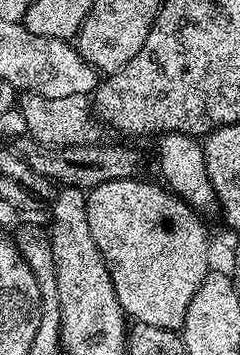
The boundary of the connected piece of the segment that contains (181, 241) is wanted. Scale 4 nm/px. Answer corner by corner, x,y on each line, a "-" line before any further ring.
140,179
106,181
97,186
96,189
92,189
87,193
89,231
93,231
93,243
97,243
97,251
101,251
101,255
105,259
107,270
109,271
109,279
113,281
113,291
117,293
117,299
121,303
121,307
128,318
130,318
132,322
179,331
183,328
185,311
189,311
189,299
193,299
193,295
197,295
197,287
201,287
201,283
206,279
209,272
209,266
207,266
207,252
210,251
211,245
207,242
207,229
203,226
202,219
199,218
202,216
200,216
196,210
192,209
186,201
180,201
170,189
159,183
150,185
147,181
139,180

